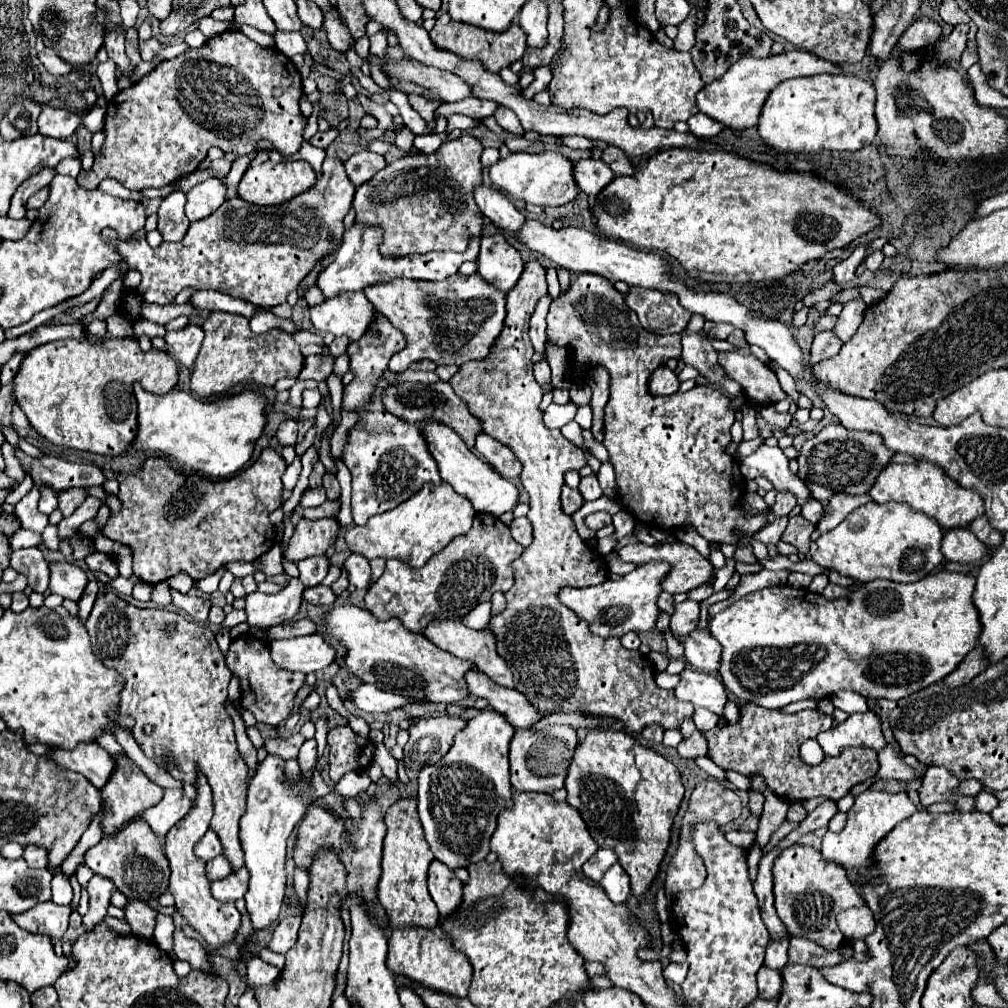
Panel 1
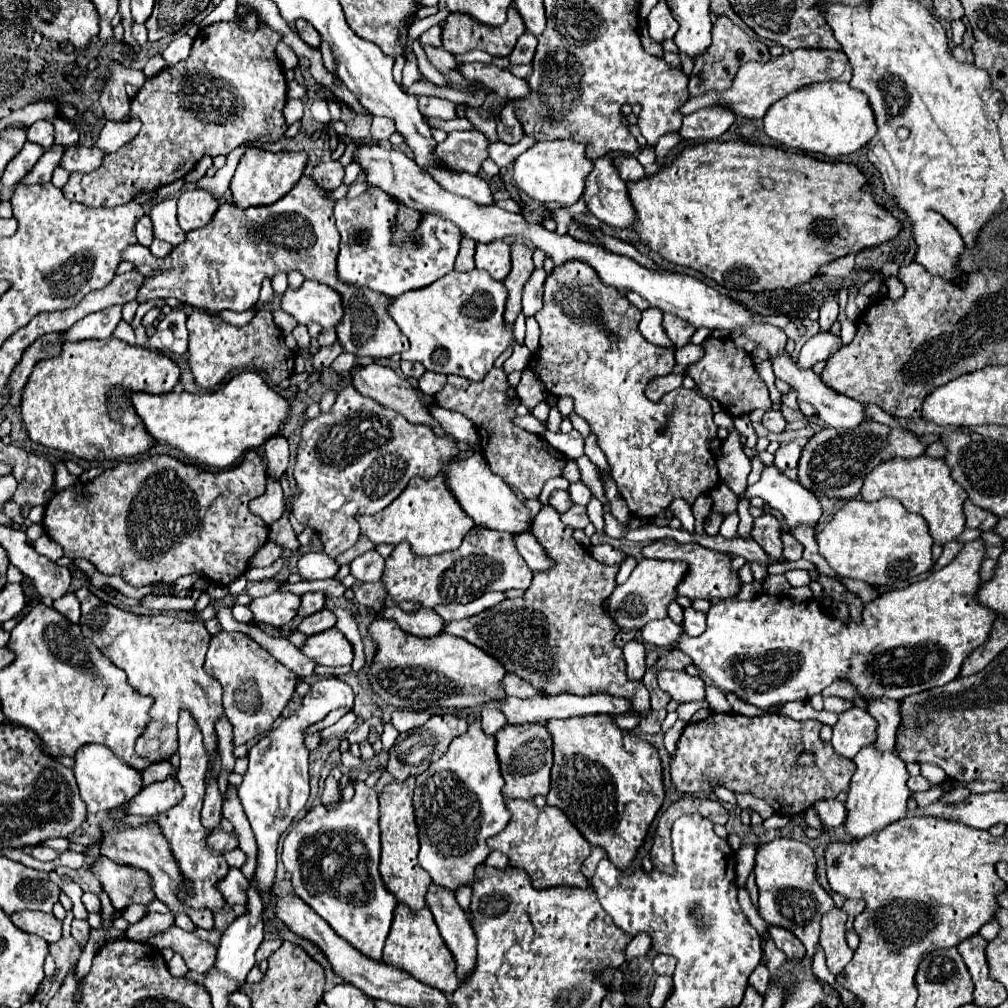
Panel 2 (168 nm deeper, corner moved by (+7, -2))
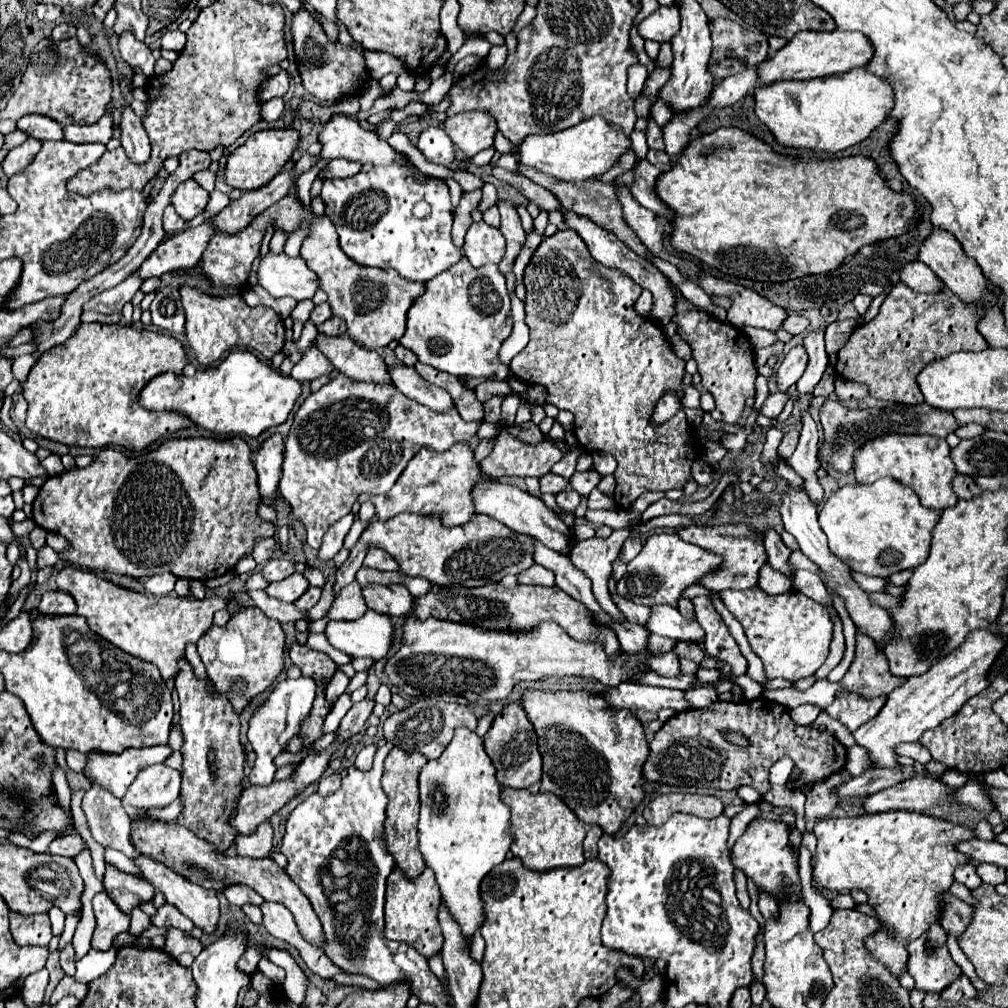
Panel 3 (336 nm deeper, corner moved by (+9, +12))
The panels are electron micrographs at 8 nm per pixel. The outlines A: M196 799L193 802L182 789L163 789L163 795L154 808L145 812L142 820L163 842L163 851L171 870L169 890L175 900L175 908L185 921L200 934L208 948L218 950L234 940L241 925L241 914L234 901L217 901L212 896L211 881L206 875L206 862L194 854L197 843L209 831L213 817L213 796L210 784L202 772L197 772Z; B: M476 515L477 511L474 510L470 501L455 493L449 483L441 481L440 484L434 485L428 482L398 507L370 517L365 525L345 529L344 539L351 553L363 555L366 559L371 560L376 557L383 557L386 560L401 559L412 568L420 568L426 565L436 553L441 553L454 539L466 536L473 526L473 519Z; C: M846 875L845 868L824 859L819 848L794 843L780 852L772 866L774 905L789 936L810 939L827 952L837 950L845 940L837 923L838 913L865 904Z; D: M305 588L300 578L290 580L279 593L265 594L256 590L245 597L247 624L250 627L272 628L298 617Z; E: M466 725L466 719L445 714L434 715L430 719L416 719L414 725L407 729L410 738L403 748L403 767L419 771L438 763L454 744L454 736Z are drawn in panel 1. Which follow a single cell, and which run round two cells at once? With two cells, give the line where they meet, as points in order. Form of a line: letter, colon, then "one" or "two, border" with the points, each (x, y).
A: two, border (192, 802), (187, 813), (165, 835), (162, 841)
B: one
C: one
D: one
E: one

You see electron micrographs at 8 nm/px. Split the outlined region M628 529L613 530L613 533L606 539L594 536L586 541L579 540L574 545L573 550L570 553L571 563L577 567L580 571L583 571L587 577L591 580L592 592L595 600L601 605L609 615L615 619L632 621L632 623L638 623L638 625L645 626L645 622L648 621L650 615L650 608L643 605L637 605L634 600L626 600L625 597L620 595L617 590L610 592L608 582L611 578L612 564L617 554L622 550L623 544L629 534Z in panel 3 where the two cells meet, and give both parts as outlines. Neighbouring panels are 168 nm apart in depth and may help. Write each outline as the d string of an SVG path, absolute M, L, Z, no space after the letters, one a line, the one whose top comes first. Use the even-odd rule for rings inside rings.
M628 529L613 530L606 539L594 536L586 541L579 540L570 553L571 563L583 571L591 580L595 600L609 615L624 620L609 595L608 582L611 578L612 564L629 534Z
M617 590L609 592L611 601L615 604L616 609L624 615L624 619L645 626L650 615L650 608L643 605L637 605L634 600L626 600Z

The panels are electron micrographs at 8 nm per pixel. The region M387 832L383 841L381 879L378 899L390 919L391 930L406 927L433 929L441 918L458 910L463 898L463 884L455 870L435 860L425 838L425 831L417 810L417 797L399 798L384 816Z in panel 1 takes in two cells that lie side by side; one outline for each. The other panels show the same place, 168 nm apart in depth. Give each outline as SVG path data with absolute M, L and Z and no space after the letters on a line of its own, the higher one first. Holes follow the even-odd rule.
M417 797L399 798L387 809L384 816L387 832L383 841L381 879L378 882L378 899L390 919L391 930L406 927L433 929L441 920L427 887L427 871L435 860L425 838L425 831L417 810Z
M438 860L432 861L427 871L427 887L440 918L450 917L458 910L463 898L463 884L455 870L446 868Z

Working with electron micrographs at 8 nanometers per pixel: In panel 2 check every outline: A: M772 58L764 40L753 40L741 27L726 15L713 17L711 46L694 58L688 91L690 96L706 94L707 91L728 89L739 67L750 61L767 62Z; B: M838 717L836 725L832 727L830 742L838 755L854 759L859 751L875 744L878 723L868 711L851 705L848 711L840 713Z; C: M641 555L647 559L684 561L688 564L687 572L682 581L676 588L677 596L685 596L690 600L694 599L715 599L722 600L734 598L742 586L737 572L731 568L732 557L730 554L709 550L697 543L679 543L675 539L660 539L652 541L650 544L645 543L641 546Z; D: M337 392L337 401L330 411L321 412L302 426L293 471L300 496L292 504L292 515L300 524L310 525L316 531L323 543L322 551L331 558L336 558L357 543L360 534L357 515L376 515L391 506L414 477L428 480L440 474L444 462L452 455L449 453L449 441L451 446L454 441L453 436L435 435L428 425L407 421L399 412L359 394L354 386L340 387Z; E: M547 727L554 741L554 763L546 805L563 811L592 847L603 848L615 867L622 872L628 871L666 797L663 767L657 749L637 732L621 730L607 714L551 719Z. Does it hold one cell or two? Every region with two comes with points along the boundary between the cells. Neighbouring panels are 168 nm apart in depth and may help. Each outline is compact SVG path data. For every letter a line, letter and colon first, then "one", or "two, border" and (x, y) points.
A: one
B: one
C: one
D: one
E: one

